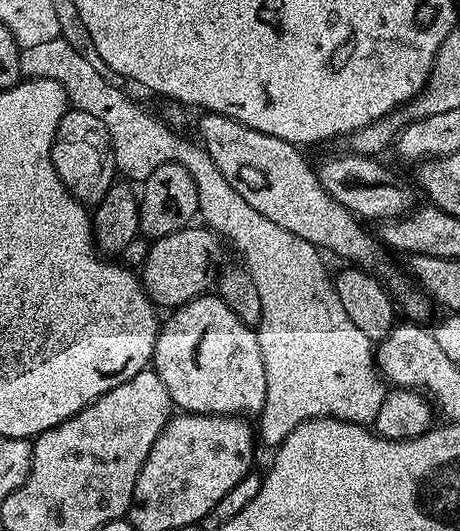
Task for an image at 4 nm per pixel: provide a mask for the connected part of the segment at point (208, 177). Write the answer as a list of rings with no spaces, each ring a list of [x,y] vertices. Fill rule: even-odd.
[[[58,38],[22,49],[19,52],[19,64],[21,73],[26,78],[52,79],[60,83],[67,94],[68,104],[74,110],[90,113],[97,117],[97,121],[101,121],[101,125],[105,125],[105,129],[109,129],[115,170],[120,176],[131,181],[144,181],[161,165],[175,162],[184,166],[189,171],[189,176],[193,177],[199,202],[198,218],[216,235],[224,240],[229,239],[235,245],[240,257],[244,259],[240,260],[253,277],[253,285],[257,285],[257,293],[261,293],[261,321],[257,334],[261,345],[261,361],[265,361],[265,405],[257,419],[258,442],[262,446],[264,443],[271,447],[270,449],[282,448],[285,437],[289,437],[293,429],[306,425],[311,419],[340,419],[349,425],[374,424],[377,412],[381,409],[381,401],[385,401],[389,387],[375,365],[372,340],[353,325],[352,318],[341,305],[332,272],[327,272],[320,248],[297,237],[297,233],[289,233],[289,229],[281,229],[281,225],[276,225],[269,221],[269,217],[257,213],[257,209],[253,209],[253,205],[249,205],[249,201],[245,201],[245,197],[241,197],[241,193],[237,193],[237,189],[233,189],[233,185],[225,181],[225,173],[217,169],[206,147],[194,138],[181,139],[178,136],[180,134],[174,128],[168,127],[158,114],[150,115],[141,104],[134,103],[126,95],[124,88],[115,87],[101,77],[84,52],[69,45],[67,40]]]

